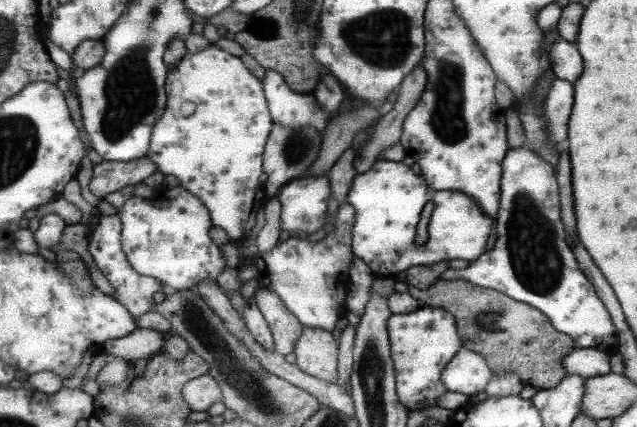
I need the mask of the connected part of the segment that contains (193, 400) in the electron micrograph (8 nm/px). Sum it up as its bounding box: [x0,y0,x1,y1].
[185,374,223,411]

